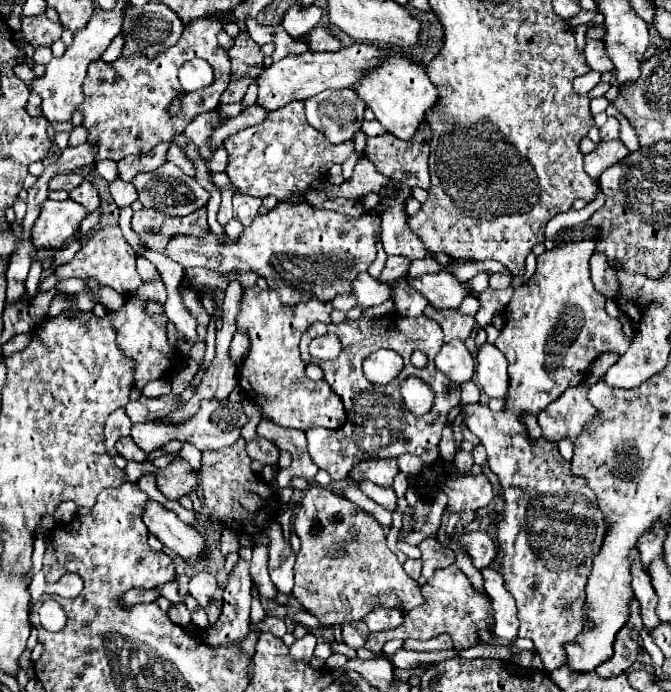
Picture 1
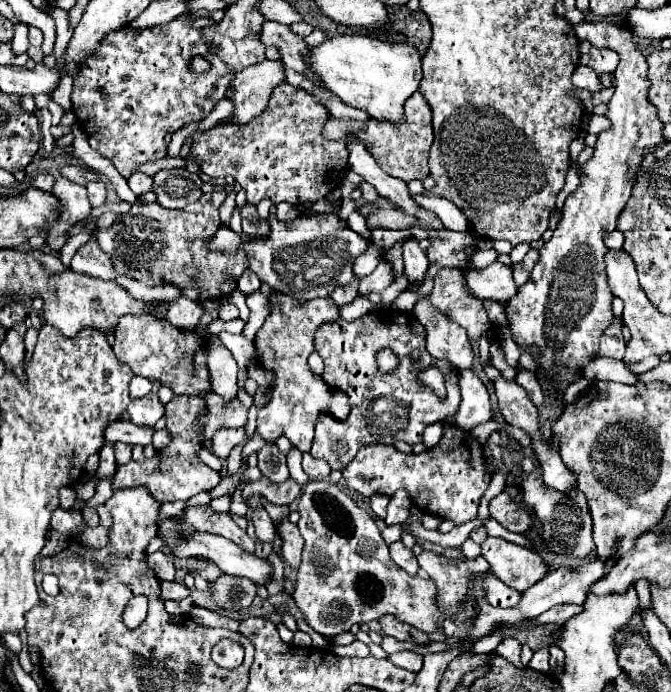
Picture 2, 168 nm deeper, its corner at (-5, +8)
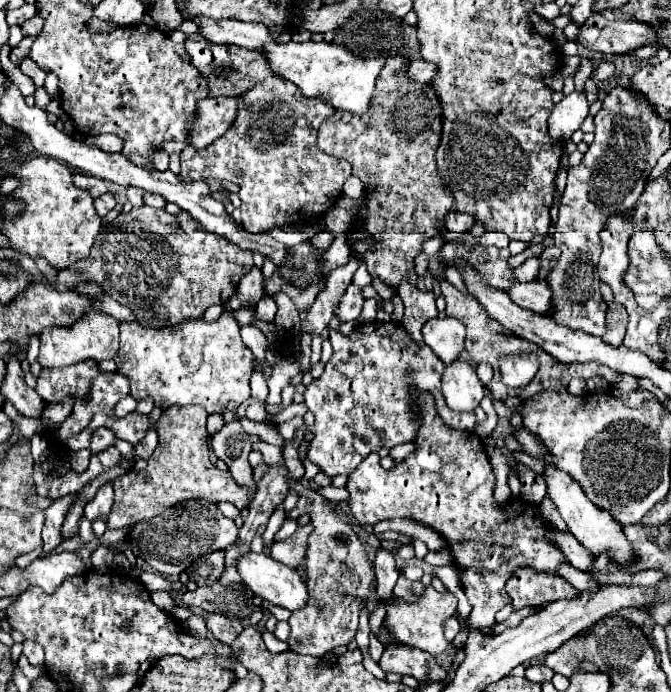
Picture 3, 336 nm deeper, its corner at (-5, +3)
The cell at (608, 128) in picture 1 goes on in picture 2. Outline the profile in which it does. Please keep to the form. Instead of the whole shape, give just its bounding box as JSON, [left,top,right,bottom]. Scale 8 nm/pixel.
[588,115,610,135]

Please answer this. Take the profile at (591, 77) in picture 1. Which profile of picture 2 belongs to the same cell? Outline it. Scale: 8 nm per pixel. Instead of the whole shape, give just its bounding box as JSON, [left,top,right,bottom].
[572,67,602,93]

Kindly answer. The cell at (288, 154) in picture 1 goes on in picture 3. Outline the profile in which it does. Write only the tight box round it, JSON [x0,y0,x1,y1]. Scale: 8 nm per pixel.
[180,78,352,232]

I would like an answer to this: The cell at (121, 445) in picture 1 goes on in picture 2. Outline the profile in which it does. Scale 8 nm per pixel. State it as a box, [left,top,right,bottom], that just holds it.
[114,443,132,465]

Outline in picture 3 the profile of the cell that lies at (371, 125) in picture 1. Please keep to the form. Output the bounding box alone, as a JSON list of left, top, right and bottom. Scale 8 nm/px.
[184,34,278,96]

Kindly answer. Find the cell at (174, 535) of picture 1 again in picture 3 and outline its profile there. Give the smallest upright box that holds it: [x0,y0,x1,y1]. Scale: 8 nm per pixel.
[236,552,308,610]

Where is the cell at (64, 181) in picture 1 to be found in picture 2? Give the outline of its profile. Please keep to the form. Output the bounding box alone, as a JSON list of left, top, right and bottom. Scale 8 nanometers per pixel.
[62,165,98,185]

